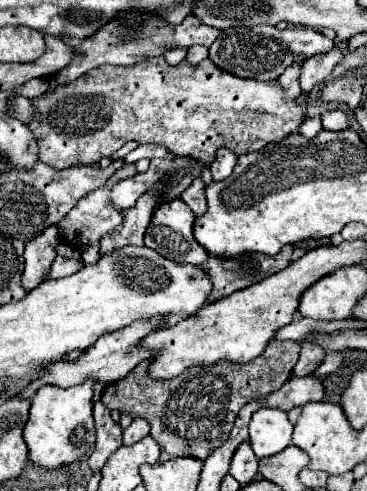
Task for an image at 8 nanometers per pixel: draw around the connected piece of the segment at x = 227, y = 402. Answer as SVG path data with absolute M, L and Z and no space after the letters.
M272 340L268 342L264 354L260 358L254 358L252 362L246 362L244 366L236 366L236 362L218 362L216 366L192 366L192 370L186 370L184 374L178 374L176 378L170 378L168 382L156 382L154 378L148 378L148 362L140 362L132 372L128 372L126 378L112 382L104 388L102 402L106 404L108 410L118 410L126 412L130 416L140 416L150 422L152 426L152 438L160 446L160 458L170 460L170 458L180 458L180 456L194 456L200 460L206 460L214 448L224 444L228 440L228 434L234 426L234 420L238 416L238 410L256 400L264 398L266 394L278 390L290 376L292 376L292 366L298 362L300 346L292 340Z

